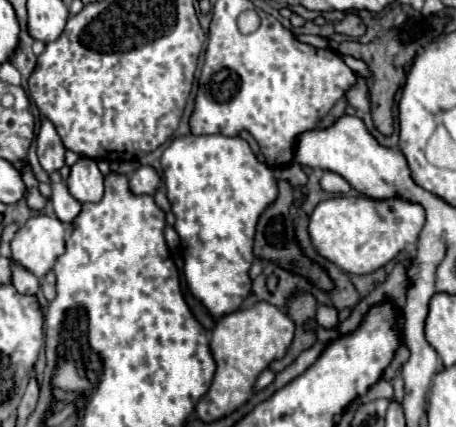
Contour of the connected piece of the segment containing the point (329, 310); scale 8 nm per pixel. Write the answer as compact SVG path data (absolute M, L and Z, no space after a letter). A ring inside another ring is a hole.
M320 305L317 308L316 320L322 327L332 327L338 321L338 311L336 307L328 307L328 305Z

